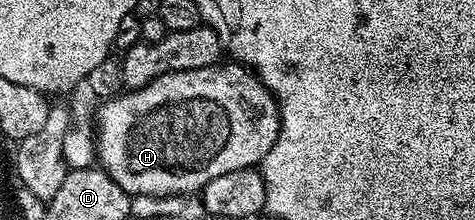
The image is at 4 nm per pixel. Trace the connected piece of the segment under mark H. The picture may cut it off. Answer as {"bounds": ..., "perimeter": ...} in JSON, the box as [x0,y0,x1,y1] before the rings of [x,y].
{"bounds":[96,60,280,196],"perimeter":[[[229,60],[213,66],[185,70],[184,72],[172,72],[152,80],[144,88],[139,90],[126,90],[117,97],[103,101],[98,110],[98,126],[96,125],[96,162],[107,176],[116,180],[120,188],[128,195],[143,194],[144,196],[168,196],[169,194],[181,194],[190,196],[190,193],[201,191],[208,184],[208,180],[216,180],[216,176],[224,176],[224,172],[236,172],[237,170],[249,170],[261,163],[265,154],[270,151],[272,144],[276,144],[276,136],[280,132],[280,116],[278,115],[278,100],[274,93],[261,82],[254,71],[242,65],[241,61]]]}

